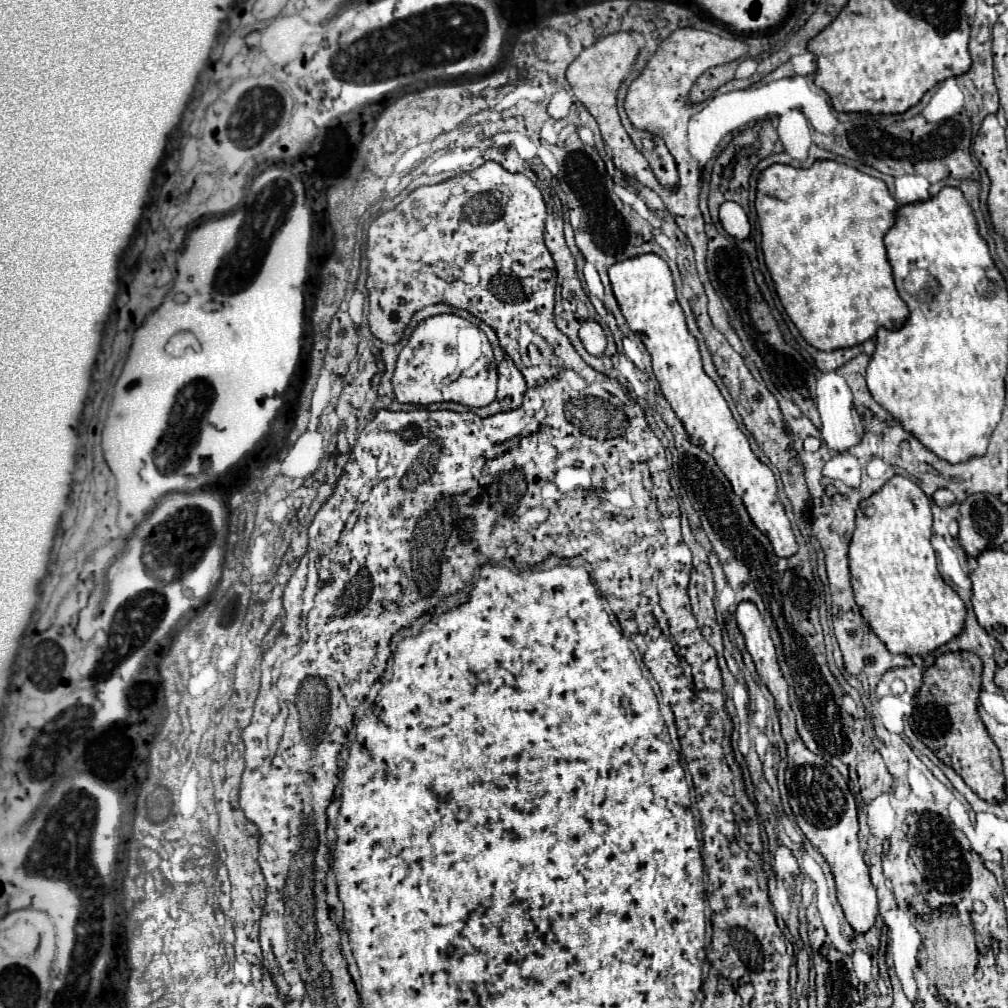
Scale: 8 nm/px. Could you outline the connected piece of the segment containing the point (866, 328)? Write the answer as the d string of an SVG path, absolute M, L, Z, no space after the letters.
M815 161L811 167L803 169L803 167L793 167L793 165L781 165L775 163L771 167L767 167L765 171L759 173L757 177L757 195L755 195L755 209L757 209L757 217L759 217L759 225L761 225L761 249L765 255L765 265L771 273L773 285L777 295L781 293L781 305L785 307L789 319L795 323L795 327L799 329L799 333L803 335L803 339L813 345L819 351L833 351L833 349L843 349L843 347L853 347L853 345L861 345L867 339L875 337L877 327L887 327L887 329L899 329L907 315L909 309L905 305L905 301L899 297L895 283L893 283L893 275L891 275L891 265L887 261L887 253L885 253L885 245L883 245L883 237L885 233L891 229L893 219L895 219L895 209L897 209L897 201L889 195L887 185L881 179L875 179L871 175L865 175L845 163L837 163L837 161Z

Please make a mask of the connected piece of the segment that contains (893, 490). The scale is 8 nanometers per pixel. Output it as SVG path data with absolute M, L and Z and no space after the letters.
M907 477L889 479L877 493L863 499L857 509L855 531L849 543L849 569L855 601L873 633L897 655L927 655L961 633L965 623L965 603L937 571L935 549L929 541L933 533L931 521L927 495Z

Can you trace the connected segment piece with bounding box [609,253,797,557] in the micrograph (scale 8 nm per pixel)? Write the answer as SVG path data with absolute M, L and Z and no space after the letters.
M647 253L613 265L613 269L609 269L609 279L619 309L627 319L629 329L647 347L653 361L653 373L661 385L661 391L675 415L681 419L691 443L707 451L717 461L719 469L729 479L735 495L741 497L743 505L747 507L751 521L761 533L769 537L775 555L795 555L797 543L791 531L791 523L783 511L783 505L779 505L775 475L767 465L763 465L755 457L747 437L741 433L737 421L733 419L721 391L705 375L697 341L687 331L683 311L675 299L673 277L667 263L659 255Z

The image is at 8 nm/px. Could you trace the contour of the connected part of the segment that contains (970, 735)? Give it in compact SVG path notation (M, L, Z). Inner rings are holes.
M955 651L955 653L945 653L935 659L931 667L925 669L923 675L923 687L919 689L917 695L917 707L913 711L913 731L915 735L949 767L955 769L959 777L987 803L1001 803L1005 799L1005 777L1001 769L1001 757L999 749L989 737L979 713L977 713L977 697L981 691L981 659L975 653L969 651Z

